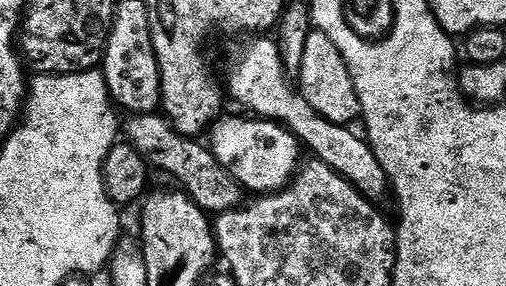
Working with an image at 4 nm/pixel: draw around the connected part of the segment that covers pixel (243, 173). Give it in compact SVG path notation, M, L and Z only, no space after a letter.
M225 114L214 120L211 125L207 144L219 166L225 168L242 189L255 192L253 194L276 193L288 187L302 163L301 141L294 132L276 120L241 116Z

